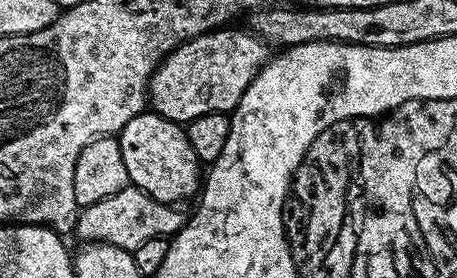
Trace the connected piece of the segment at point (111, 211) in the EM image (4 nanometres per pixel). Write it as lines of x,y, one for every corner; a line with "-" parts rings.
129,186
122,189
118,193
114,193
114,197
102,197
102,201
94,201
94,205
83,208
76,216
75,238
78,237
85,244
89,243
109,243
110,245
118,245
127,251
136,251
138,245
143,245
145,241
151,239
168,239
176,234
176,232
184,228
186,222
185,212
180,212
179,206
163,203
154,197
150,197
146,192
141,191
139,187

